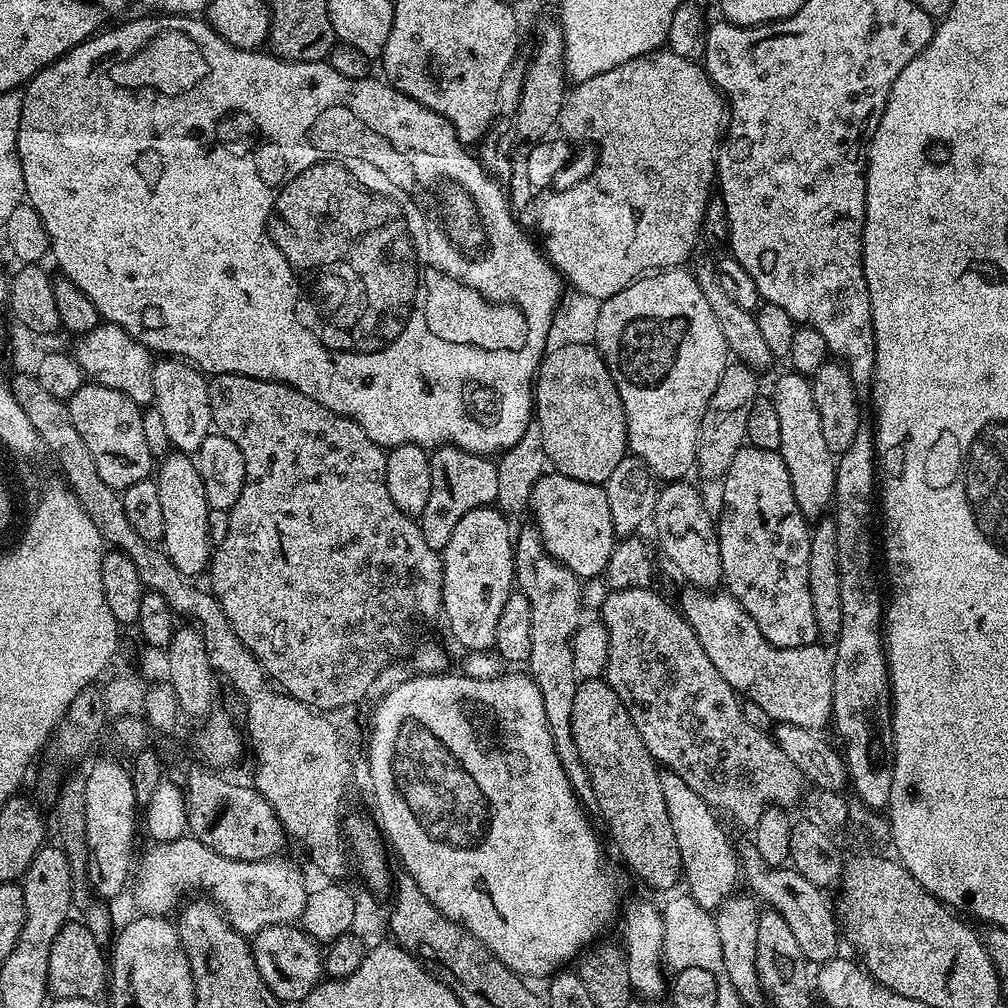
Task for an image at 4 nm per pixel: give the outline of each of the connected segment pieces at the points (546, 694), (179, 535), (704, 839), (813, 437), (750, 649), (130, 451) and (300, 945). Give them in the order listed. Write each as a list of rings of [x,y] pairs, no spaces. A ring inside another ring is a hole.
[[[528,526],[514,536],[514,555],[516,558],[515,587],[526,594],[530,602],[530,658],[526,661],[527,675],[538,686],[542,694],[542,707],[546,709],[546,726],[550,726],[550,738],[554,738],[554,754],[570,778],[570,786],[585,809],[596,808],[596,795],[590,786],[590,776],[578,758],[578,746],[574,746],[574,732],[570,726],[570,710],[574,708],[574,694],[578,677],[574,670],[572,657],[572,636],[582,623],[580,617],[581,577],[562,566],[546,550],[540,531]]]
[[[169,451],[168,455],[159,461],[154,472],[154,479],[158,486],[158,503],[162,506],[162,523],[166,526],[162,547],[164,553],[172,559],[174,566],[189,578],[196,578],[200,571],[209,567],[214,551],[210,534],[210,522],[208,521],[209,506],[206,502],[206,486],[202,486],[202,478],[196,469],[195,459],[189,453]]]
[[[667,770],[661,771],[662,798],[666,798],[666,814],[670,814],[670,826],[674,830],[674,838],[678,842],[678,854],[683,879],[688,880],[687,891],[698,902],[698,906],[715,910],[720,907],[723,900],[737,891],[736,883],[742,880],[740,870],[740,857],[737,845],[732,845],[723,826],[719,824],[717,813],[706,801],[678,774]]]
[[[785,370],[777,378],[772,392],[770,391],[770,399],[774,410],[778,410],[778,423],[782,430],[779,453],[786,462],[786,470],[790,470],[790,486],[794,488],[794,502],[798,502],[798,510],[802,512],[805,520],[819,521],[827,513],[824,511],[827,508],[829,511],[834,504],[836,460],[822,435],[818,406],[814,406],[814,394],[809,377]]]
[[[691,586],[685,589],[680,596],[678,611],[694,630],[698,642],[702,642],[702,650],[706,650],[706,658],[714,662],[714,670],[718,670],[718,674],[726,678],[726,682],[736,693],[758,702],[758,706],[766,710],[770,719],[781,724],[820,730],[823,729],[824,723],[832,720],[830,677],[833,653],[829,649],[827,652],[824,649],[827,647],[823,643],[807,644],[801,648],[776,648],[764,637],[762,630],[754,626],[754,618],[750,618],[750,614],[742,610],[740,603],[727,590],[709,590]]]
[[[91,382],[84,383],[66,403],[70,418],[74,418],[74,426],[78,426],[78,434],[82,434],[82,442],[86,442],[90,449],[94,463],[98,465],[98,474],[106,486],[122,490],[134,486],[134,482],[149,479],[154,457],[150,454],[150,446],[146,446],[142,431],[141,405],[118,390]]]
[[[295,923],[266,926],[251,937],[250,943],[258,974],[262,974],[262,982],[266,982],[270,994],[274,994],[281,1002],[306,999],[325,975],[321,945]]]

